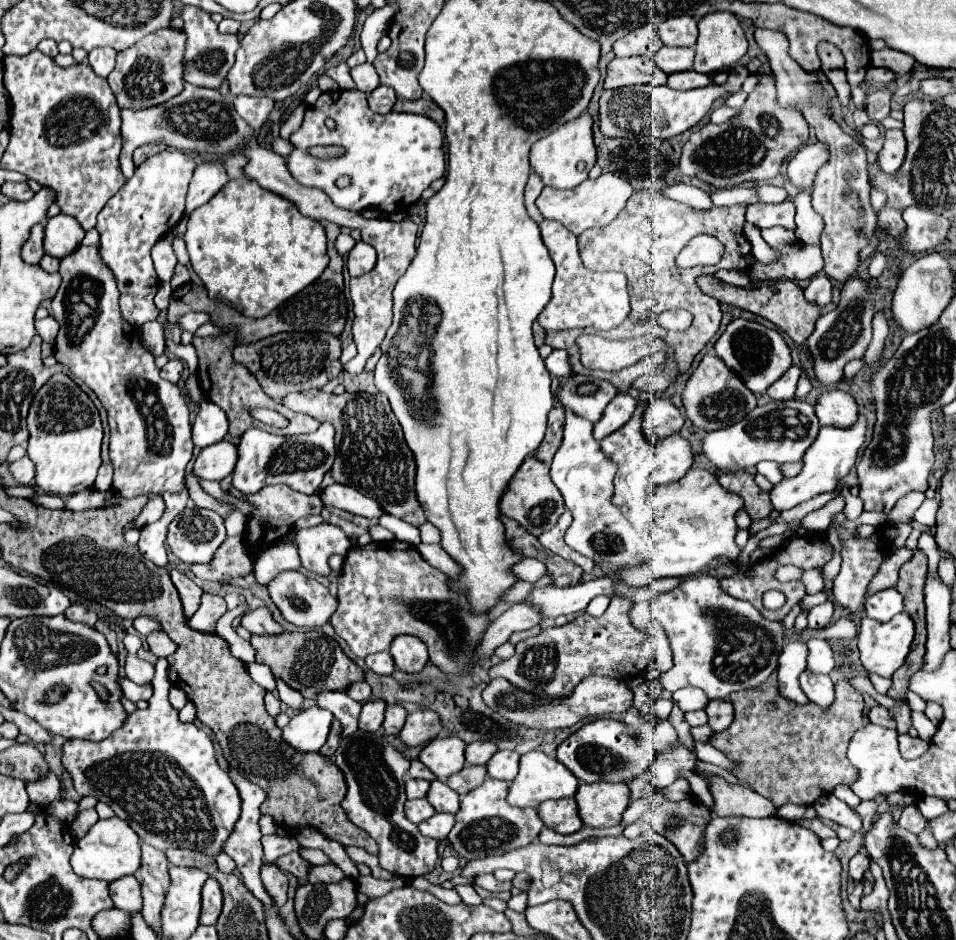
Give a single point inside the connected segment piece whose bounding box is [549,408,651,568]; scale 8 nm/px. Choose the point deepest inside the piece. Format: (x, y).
(580, 469)

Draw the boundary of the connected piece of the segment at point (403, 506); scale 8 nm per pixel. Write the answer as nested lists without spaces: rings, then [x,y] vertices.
[[[323,390],[297,392],[283,398],[283,404],[295,412],[313,416],[319,422],[331,422],[337,430],[335,448],[337,456],[331,466],[335,482],[355,486],[365,496],[375,496],[379,506],[413,526],[425,524],[425,512],[415,492],[415,460],[405,444],[403,430],[383,394],[325,394]]]

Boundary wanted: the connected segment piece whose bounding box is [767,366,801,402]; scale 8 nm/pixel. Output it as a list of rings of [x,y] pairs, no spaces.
[[[791,366],[771,388],[767,388],[767,394],[773,400],[777,400],[777,402],[791,400],[795,396],[795,388],[797,388],[799,374],[801,374],[801,368],[799,366]]]

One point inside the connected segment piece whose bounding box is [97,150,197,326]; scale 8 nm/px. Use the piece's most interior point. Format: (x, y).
(150, 204)

